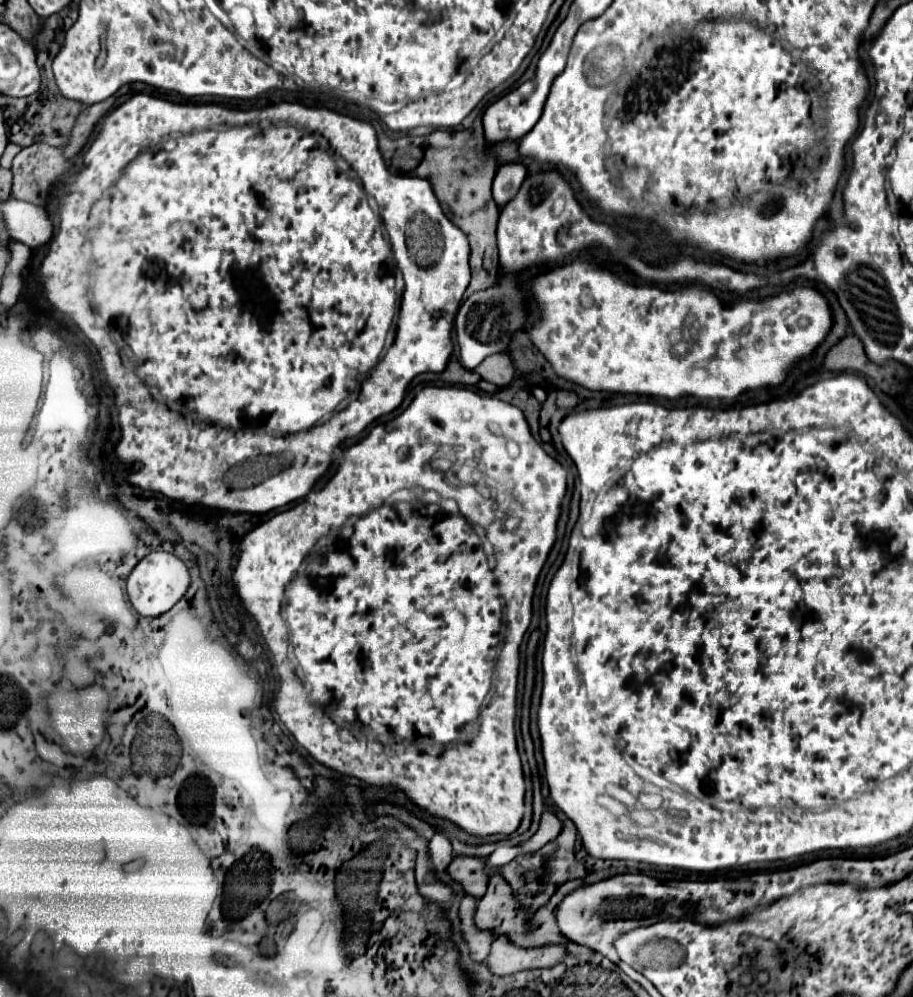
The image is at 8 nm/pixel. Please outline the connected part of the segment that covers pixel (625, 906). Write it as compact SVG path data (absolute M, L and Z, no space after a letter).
M615 875L593 885L583 885L571 891L561 905L557 907L557 923L561 933L577 943L585 945L615 965L619 965L633 981L637 981L639 973L629 965L621 963L615 951L615 939L621 933L627 933L635 927L655 923L663 919L679 919L685 915L697 923L719 925L731 917L737 917L749 909L749 885L737 881L707 881L707 883L683 883L683 881L667 881L661 883L655 877L647 875Z

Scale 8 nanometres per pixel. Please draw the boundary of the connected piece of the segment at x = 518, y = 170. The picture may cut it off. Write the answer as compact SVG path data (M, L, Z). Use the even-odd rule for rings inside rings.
M505 163L499 167L493 181L493 199L497 201L499 207L507 205L513 199L525 177L527 167L523 163Z

